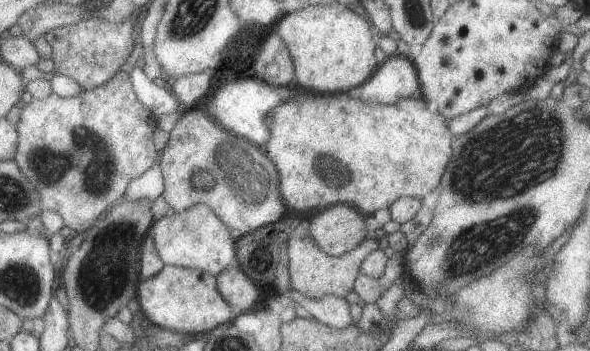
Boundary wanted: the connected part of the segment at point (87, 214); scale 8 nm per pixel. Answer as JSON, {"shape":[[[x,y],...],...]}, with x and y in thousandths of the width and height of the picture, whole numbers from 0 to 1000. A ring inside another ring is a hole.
{"shape":[[[215,194],[208,197],[202,214],[192,217],[178,242],[141,262],[136,274],[110,276],[90,265],[80,282],[56,282],[47,299],[39,299],[36,342],[29,356],[34,373],[34,410],[27,456],[42,490],[42,499],[51,510],[51,519],[59,527],[61,541],[71,556],[71,593],[76,601],[90,595],[98,604],[110,624],[110,638],[124,655],[125,667],[147,664],[171,621],[212,570],[212,550],[215,550],[215,538],[219,538],[225,510],[232,510],[232,504],[241,510],[241,504],[249,501],[249,487],[256,476],[263,476],[266,464],[273,470],[276,433],[269,430],[266,413],[263,413],[263,379],[271,365],[268,359],[268,336],[261,328],[259,313],[237,285],[227,245],[224,211],[215,211],[212,199]]]}

